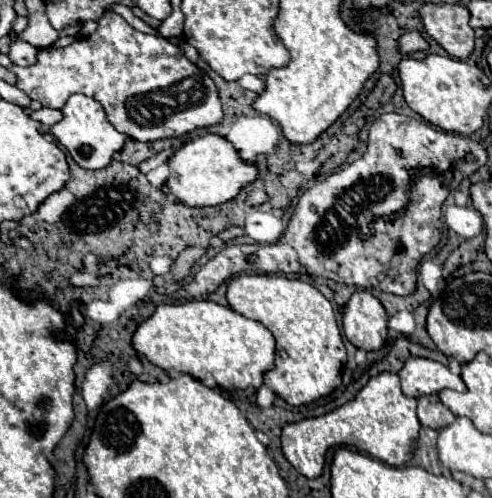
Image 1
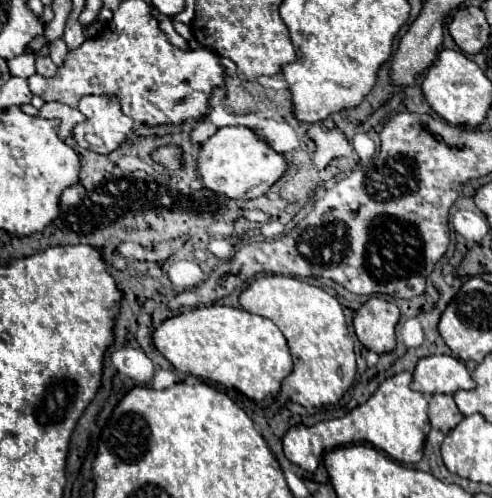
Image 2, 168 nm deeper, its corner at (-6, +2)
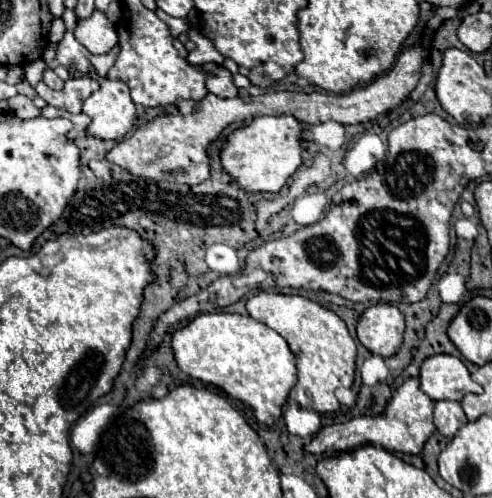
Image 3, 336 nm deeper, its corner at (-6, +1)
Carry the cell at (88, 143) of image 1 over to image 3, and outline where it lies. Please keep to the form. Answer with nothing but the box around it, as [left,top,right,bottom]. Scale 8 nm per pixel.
[82,78,136,140]

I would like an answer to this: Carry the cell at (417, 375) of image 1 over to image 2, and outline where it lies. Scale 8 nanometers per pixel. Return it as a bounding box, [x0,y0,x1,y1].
[412,355,474,395]

